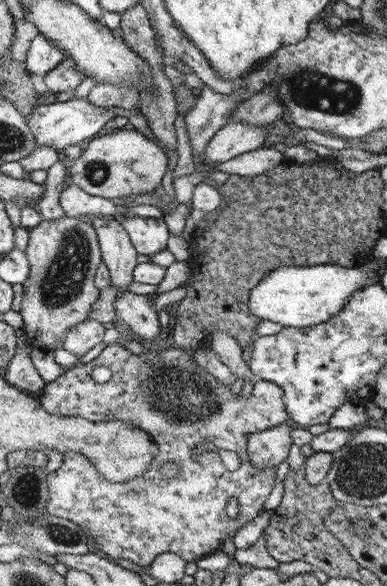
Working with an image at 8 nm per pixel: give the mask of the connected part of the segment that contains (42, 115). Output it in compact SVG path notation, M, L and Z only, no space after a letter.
M74 97L66 102L55 102L40 105L32 110L31 119L27 120L28 127L37 141L37 147L48 146L53 150L65 149L70 145L78 145L89 136L93 136L102 130L106 122L110 122L114 116L124 116L126 109L122 107L98 107L88 101L88 97Z

